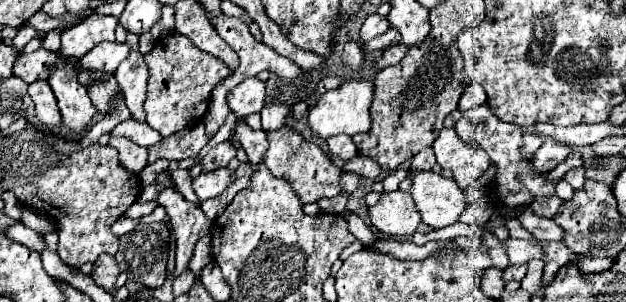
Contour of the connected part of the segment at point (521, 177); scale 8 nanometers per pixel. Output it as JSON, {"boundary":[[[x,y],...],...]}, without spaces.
{"boundary":[[[480,105],[480,107],[474,107],[466,113],[462,113],[462,119],[456,123],[456,133],[462,141],[466,143],[478,143],[490,157],[490,161],[498,167],[496,171],[496,185],[508,193],[508,191],[518,191],[522,187],[528,187],[528,191],[538,197],[538,195],[544,195],[544,197],[550,197],[554,195],[554,183],[546,183],[544,181],[544,175],[536,175],[530,171],[530,161],[522,159],[520,153],[518,153],[518,147],[522,145],[522,129],[514,123],[504,123],[500,121],[496,115],[492,115],[492,111],[488,109],[488,105]]]}

